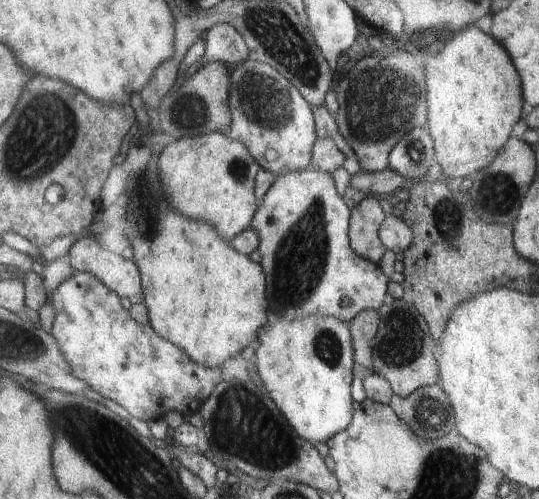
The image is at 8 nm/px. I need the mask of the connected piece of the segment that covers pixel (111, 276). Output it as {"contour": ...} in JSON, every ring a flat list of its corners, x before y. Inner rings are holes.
{"contour":[[80,235,69,251,69,262,72,272,89,273,103,282,104,286,114,291,120,298,128,298,130,303,143,303,143,289,141,288,141,279,138,275,139,268,134,266,130,260,124,260,122,256,105,250,100,246,98,236]]}

